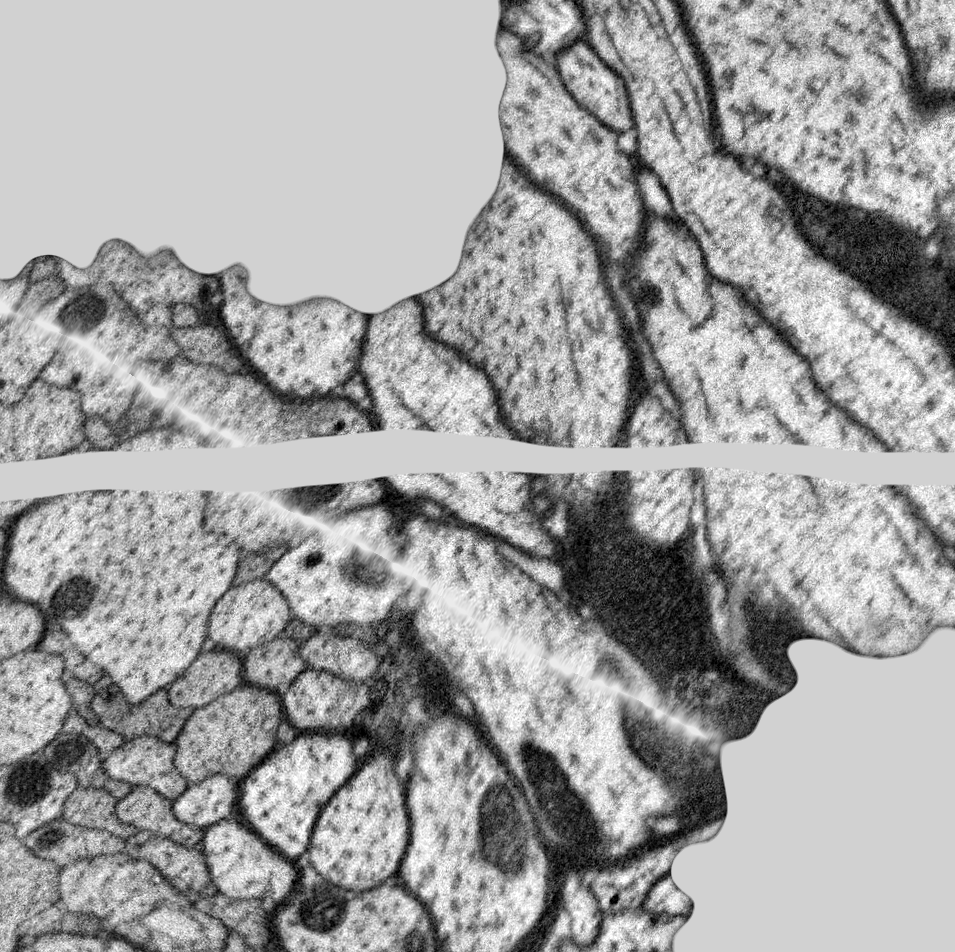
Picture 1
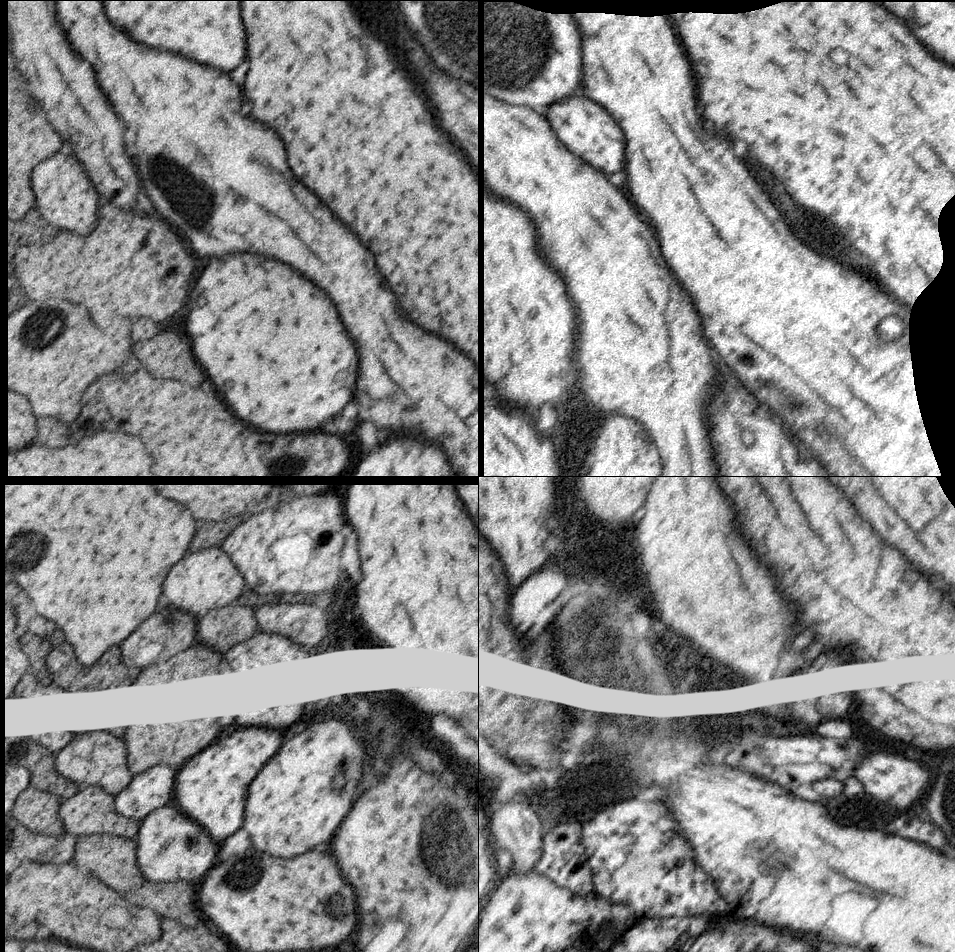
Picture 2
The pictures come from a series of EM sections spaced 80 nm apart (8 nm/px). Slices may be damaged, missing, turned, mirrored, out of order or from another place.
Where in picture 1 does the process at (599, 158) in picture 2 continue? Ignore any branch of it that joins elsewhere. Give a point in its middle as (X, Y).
(606, 94)

